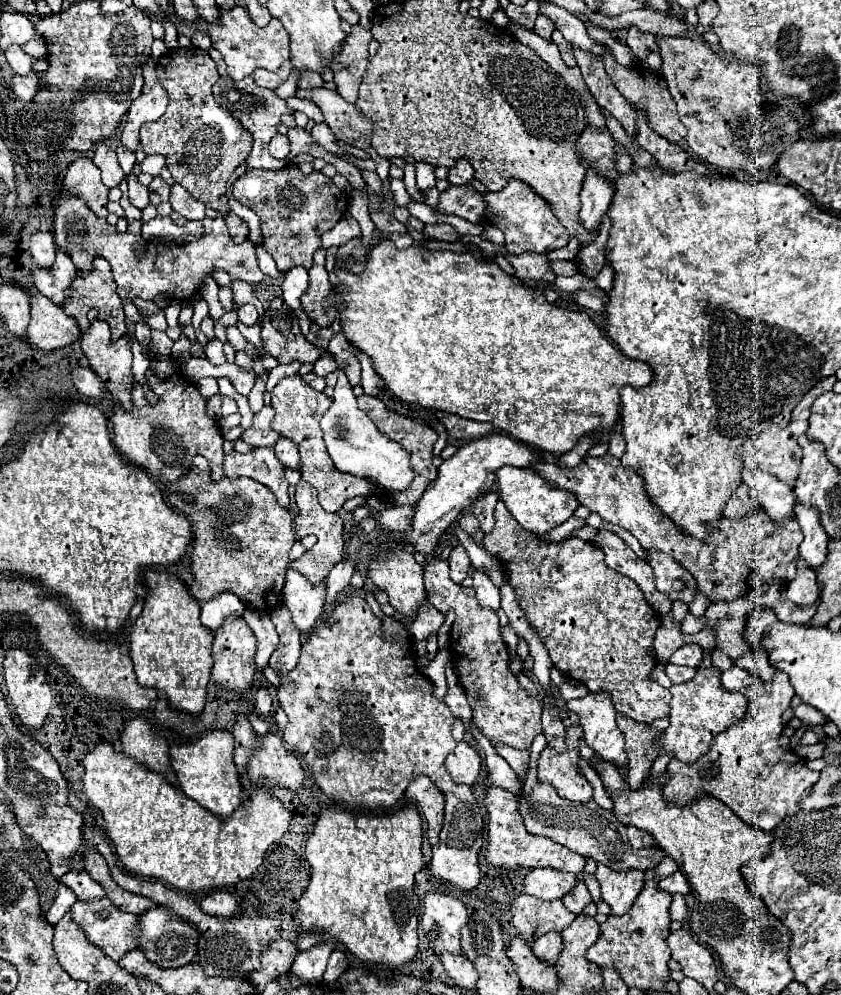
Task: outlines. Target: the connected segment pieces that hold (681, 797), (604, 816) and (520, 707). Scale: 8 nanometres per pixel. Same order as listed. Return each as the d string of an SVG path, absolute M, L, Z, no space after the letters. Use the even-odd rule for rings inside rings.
M775 669L773 681L753 685L745 689L743 695L749 701L749 711L737 725L713 739L711 751L701 757L701 779L697 779L699 775L693 765L671 759L667 765L669 781L663 787L663 797L667 803L689 805L701 795L711 795L723 801L745 823L757 827L759 831L771 831L785 817L799 811L797 803L801 797L809 795L811 787L819 779L819 771L807 769L801 757L797 757L791 749L779 749L777 743L783 729L781 715L795 695L789 685L789 677Z
M537 783L531 797L525 799L521 795L521 815L525 827L533 835L545 835L571 851L591 857L595 861L605 863L613 871L625 869L653 869L657 863L663 861L665 853L659 847L645 847L645 849L631 849L625 843L625 825L621 825L611 811L601 809L595 801L589 803L575 803L569 799L561 799L555 789L547 783Z
M433 557L425 565L425 589L429 603L443 615L455 611L455 621L451 625L451 667L459 675L459 683L465 689L465 697L473 711L473 723L489 739L493 747L507 745L515 749L529 749L535 735L541 733L541 713L543 705L529 697L509 669L509 651L501 639L499 619L495 611L485 609L477 603L475 591L471 587L461 587L449 577L449 563L441 557Z

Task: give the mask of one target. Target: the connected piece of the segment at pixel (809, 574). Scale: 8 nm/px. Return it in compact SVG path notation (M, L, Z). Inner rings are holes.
M797 559L797 575L787 585L785 595L787 595L789 601L793 601L801 609L807 609L809 605L815 605L815 601L819 597L817 573L813 569L809 569L803 559Z

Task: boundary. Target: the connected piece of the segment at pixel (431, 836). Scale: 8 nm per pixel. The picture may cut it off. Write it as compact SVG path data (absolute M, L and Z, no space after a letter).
M417 777L405 791L405 799L417 807L421 817L427 821L427 839L437 845L439 831L443 825L443 793L433 785L429 777Z

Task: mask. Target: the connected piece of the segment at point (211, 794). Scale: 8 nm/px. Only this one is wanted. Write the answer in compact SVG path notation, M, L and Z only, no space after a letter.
M211 731L205 737L183 743L171 745L171 767L177 775L181 791L197 801L207 811L215 813L219 819L227 819L239 805L241 805L241 783L233 763L233 735L227 731Z

